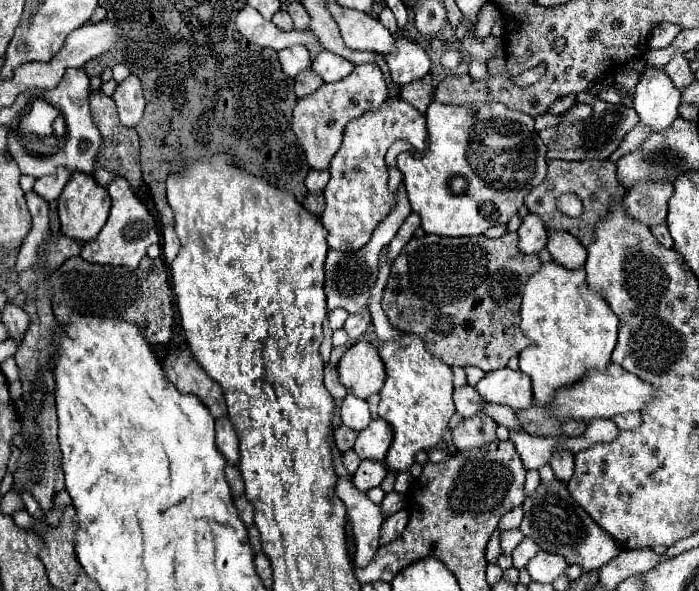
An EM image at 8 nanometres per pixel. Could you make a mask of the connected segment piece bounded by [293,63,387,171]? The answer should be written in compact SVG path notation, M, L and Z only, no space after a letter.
M365 63L357 65L345 79L335 83L323 83L313 95L299 99L293 109L293 131L297 135L299 145L305 151L307 165L319 171L329 169L331 157L341 147L345 125L351 119L363 115L365 111L373 111L375 107L379 107L379 103L383 103L385 97L387 85L383 81L381 69L375 63Z

